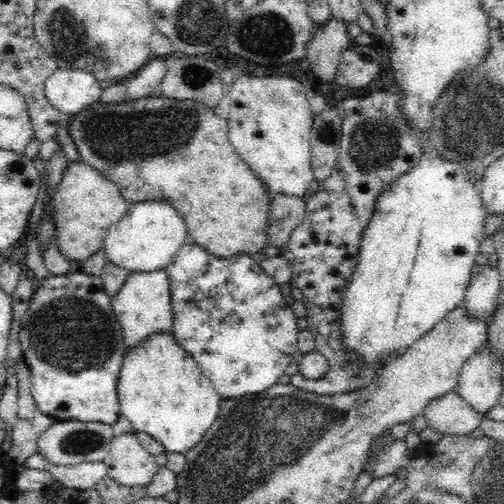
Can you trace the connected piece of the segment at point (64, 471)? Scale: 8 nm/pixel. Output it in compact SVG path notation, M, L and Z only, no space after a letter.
M38 453L28 456L28 460L22 466L46 470L54 475L55 480L61 486L77 491L84 490L84 488L93 488L101 478L108 475L106 464L103 461L58 466L44 460Z

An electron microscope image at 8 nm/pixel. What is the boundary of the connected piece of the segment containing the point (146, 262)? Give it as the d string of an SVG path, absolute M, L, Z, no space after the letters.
M142 200L130 205L128 212L108 228L104 251L108 260L128 272L152 272L165 268L189 241L186 221L166 200Z

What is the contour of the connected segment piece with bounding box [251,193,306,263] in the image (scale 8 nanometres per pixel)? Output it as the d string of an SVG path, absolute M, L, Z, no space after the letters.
M278 193L272 196L272 214L270 214L270 234L268 234L268 246L262 252L256 252L251 255L254 262L262 262L273 253L278 252L280 248L291 235L291 232L305 218L306 200L303 196L292 196L284 193Z

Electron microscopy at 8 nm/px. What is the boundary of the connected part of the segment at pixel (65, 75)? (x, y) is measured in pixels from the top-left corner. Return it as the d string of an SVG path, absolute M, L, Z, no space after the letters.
M58 67L46 80L44 92L48 102L60 113L73 116L80 109L96 102L102 96L100 79L84 69Z

